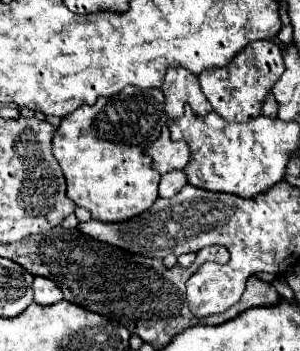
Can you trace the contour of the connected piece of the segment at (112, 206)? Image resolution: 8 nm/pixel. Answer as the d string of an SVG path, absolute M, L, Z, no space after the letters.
M125 87L111 99L101 97L95 105L79 107L63 117L53 137L53 155L67 179L67 197L77 207L85 207L93 219L123 223L155 203L161 173L153 171L145 149L169 121L163 105L159 89Z

